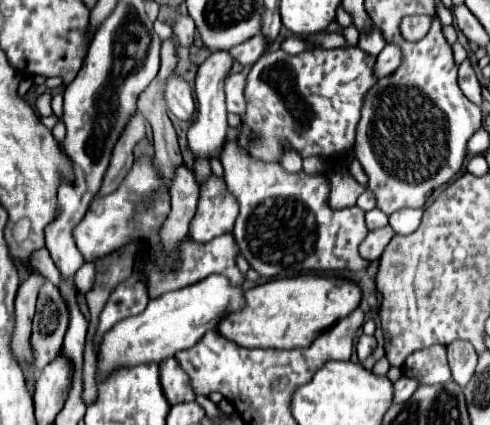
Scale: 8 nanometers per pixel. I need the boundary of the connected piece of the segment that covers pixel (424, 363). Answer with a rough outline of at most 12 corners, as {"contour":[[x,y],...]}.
{"contour":[[445,347],[411,353],[403,373],[423,385],[451,379]]}

